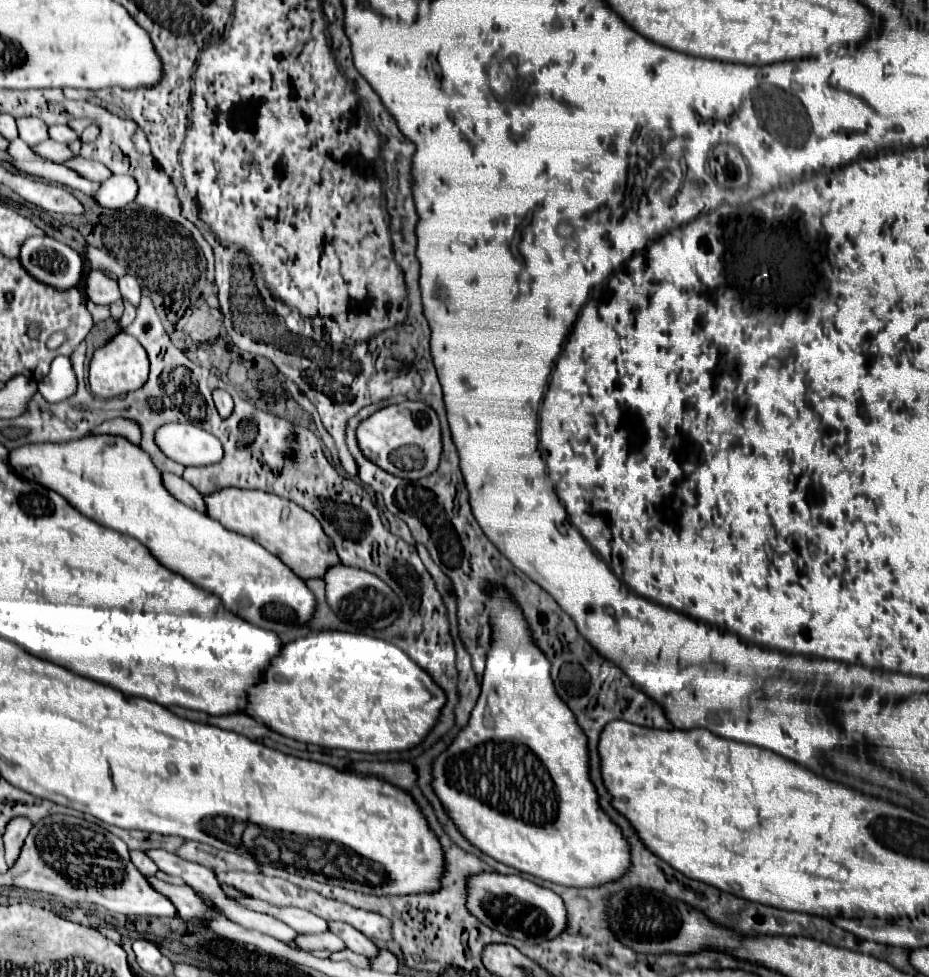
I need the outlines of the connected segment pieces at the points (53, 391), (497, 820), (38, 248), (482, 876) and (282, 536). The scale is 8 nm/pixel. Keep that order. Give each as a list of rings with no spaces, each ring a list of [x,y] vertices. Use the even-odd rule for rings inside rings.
[[[58,356],[52,362],[50,374],[42,382],[38,382],[38,392],[48,402],[60,402],[74,394],[74,370],[68,356]]]
[[[492,590],[492,600],[488,602],[488,614],[492,614],[492,648],[488,652],[486,660],[486,670],[484,670],[484,680],[482,680],[482,694],[472,710],[472,716],[468,724],[456,734],[454,742],[434,758],[432,762],[432,790],[442,802],[442,808],[446,810],[448,818],[454,822],[458,832],[472,844],[476,846],[482,854],[516,868],[518,872],[532,874],[542,880],[550,880],[554,884],[562,886],[600,886],[600,882],[610,882],[616,880],[624,874],[628,868],[628,842],[624,842],[624,836],[616,824],[602,812],[598,806],[598,794],[594,784],[590,782],[588,776],[588,746],[584,742],[584,732],[580,726],[576,726],[576,720],[572,718],[572,710],[556,698],[556,692],[552,690],[552,680],[550,680],[550,666],[546,656],[540,652],[538,646],[532,646],[532,638],[528,638],[528,626],[524,626],[524,616],[500,590]]]
[[[32,236],[20,250],[20,262],[40,282],[68,290],[82,278],[82,258],[76,250],[50,236]]]
[[[478,872],[466,878],[466,908],[488,928],[532,944],[556,938],[566,922],[564,902],[558,894],[522,876],[506,876],[498,872]]]
[[[222,488],[218,492],[204,496],[204,502],[206,502],[206,514],[210,518],[218,520],[226,530],[248,536],[260,546],[264,546],[270,554],[278,556],[302,580],[322,578],[328,566],[334,566],[340,562],[320,522],[316,522],[312,514],[308,514],[304,508],[296,506],[290,500],[284,500],[268,492],[260,492],[260,490]]]

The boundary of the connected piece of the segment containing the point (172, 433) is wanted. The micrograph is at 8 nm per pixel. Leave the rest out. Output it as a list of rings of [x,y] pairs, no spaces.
[[[164,424],[156,430],[154,440],[170,460],[184,466],[214,464],[224,456],[220,440],[192,424]]]

